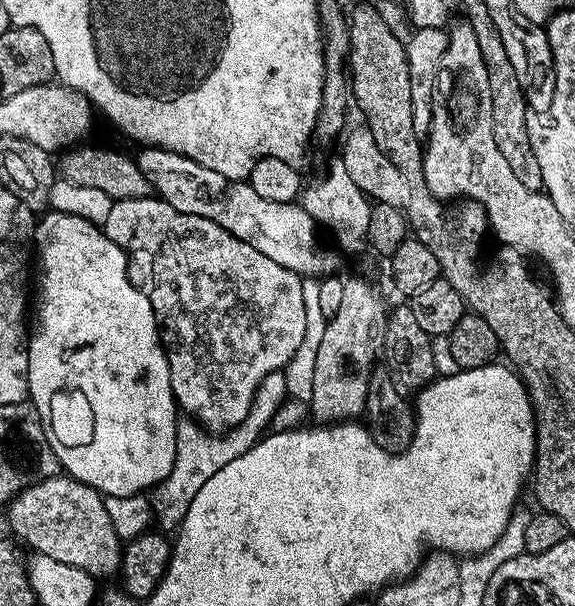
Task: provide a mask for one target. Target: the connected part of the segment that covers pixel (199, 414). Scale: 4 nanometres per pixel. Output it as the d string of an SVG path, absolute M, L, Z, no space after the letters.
M155 195L135 197L125 201L112 201L108 206L108 214L102 228L105 235L116 245L126 247L128 268L134 274L135 280L142 283L150 299L150 307L156 316L156 327L160 330L160 345L166 354L166 367L170 371L172 396L175 398L177 406L183 412L185 409L188 412L185 414L208 433L227 433L229 429L246 419L255 392L258 391L259 384L266 378L266 375L283 370L284 366L290 363L291 356L294 355L294 351L298 350L298 346L302 342L306 330L306 310L302 301L301 274L282 267L282 263L274 263L274 259L266 259L266 255L262 255L262 251L250 247L250 243L242 243L242 239L230 235L230 231L223 230L218 223L202 218L201 215L186 215L182 211L170 207L170 203L161 201Z

